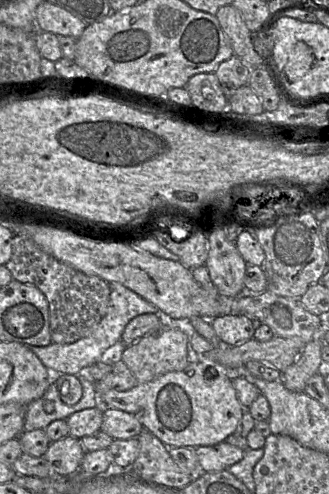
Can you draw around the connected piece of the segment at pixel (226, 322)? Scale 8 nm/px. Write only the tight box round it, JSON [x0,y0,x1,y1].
[211,314,254,346]

